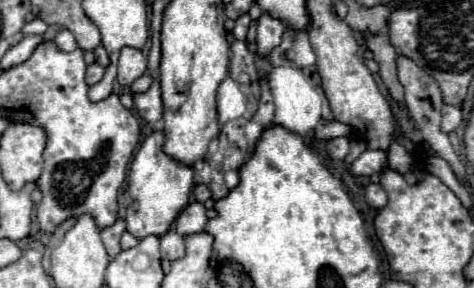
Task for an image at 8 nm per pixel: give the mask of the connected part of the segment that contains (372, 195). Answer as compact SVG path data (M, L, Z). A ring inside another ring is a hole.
M369 184L365 188L365 200L373 208L383 208L385 202L387 202L387 194L385 194L385 190L379 184Z

